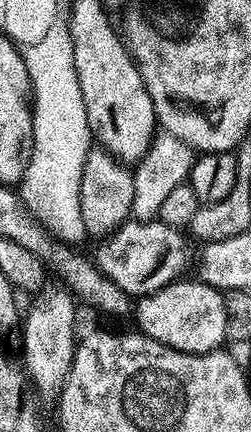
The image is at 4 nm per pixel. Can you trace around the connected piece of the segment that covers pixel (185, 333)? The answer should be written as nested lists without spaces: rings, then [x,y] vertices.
[[[180,278],[148,296],[139,297],[134,304],[135,314],[135,327],[143,335],[154,338],[167,348],[189,352],[194,356],[217,351],[228,335],[224,292],[203,284],[199,278]]]

